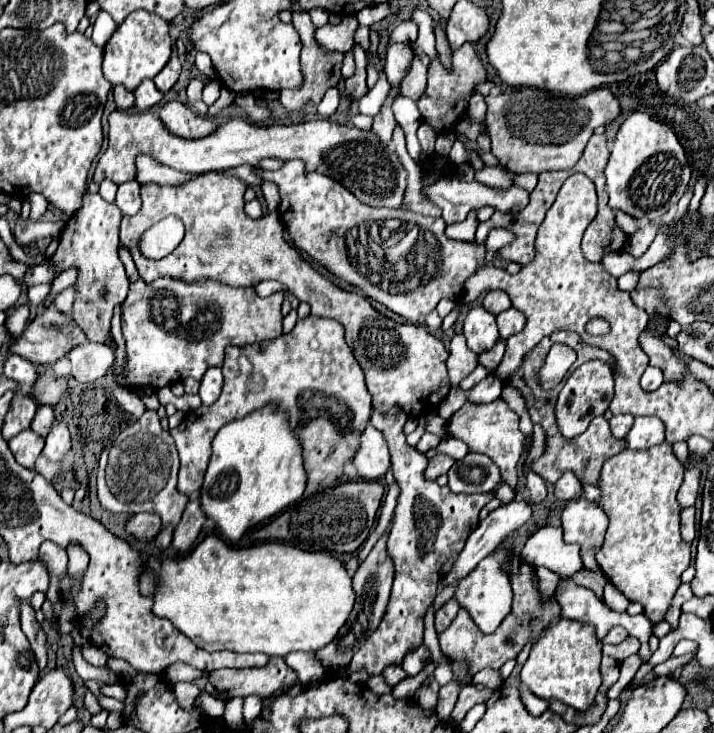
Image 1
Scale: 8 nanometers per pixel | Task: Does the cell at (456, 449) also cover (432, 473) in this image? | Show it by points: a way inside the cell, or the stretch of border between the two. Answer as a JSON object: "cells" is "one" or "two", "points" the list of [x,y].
{"cells":"two","points":[[429,459],[435,458],[440,454],[445,454],[446,456],[450,456],[450,458],[453,458],[455,461]]}

